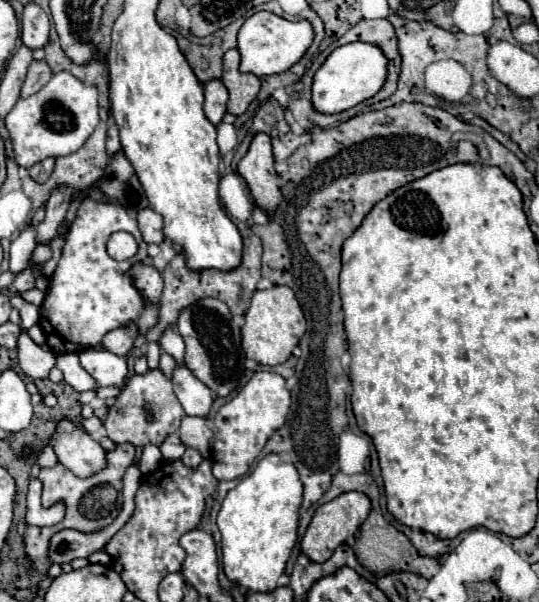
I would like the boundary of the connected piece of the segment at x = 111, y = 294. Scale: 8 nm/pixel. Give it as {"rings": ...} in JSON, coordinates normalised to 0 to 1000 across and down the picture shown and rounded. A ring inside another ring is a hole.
{"rings":[[[158,327],[143,347],[143,360],[121,394],[117,424],[95,457],[91,480],[76,503],[76,547],[87,556],[87,573],[102,586],[143,586],[158,580],[191,583],[191,560],[221,543],[250,537],[254,553],[269,556],[291,540],[295,507],[273,503],[265,487],[232,457],[254,434],[273,434],[273,404],[262,397],[254,367],[217,337],[184,337]],[[213,384],[243,387],[258,404],[258,420],[243,434],[213,434],[195,407]],[[95,553],[106,560],[95,570]]]}

